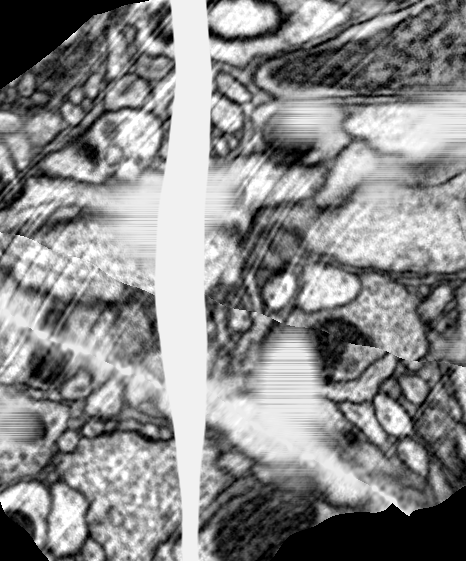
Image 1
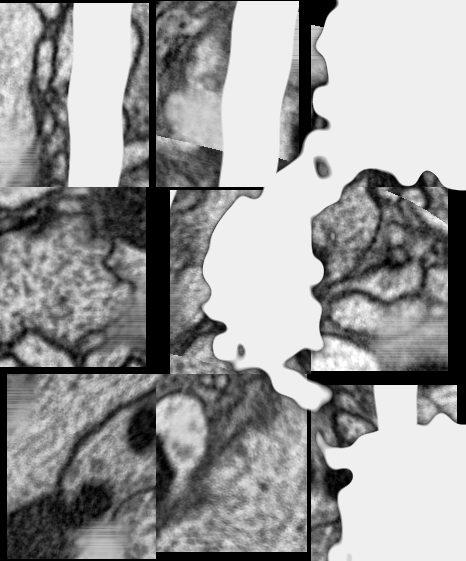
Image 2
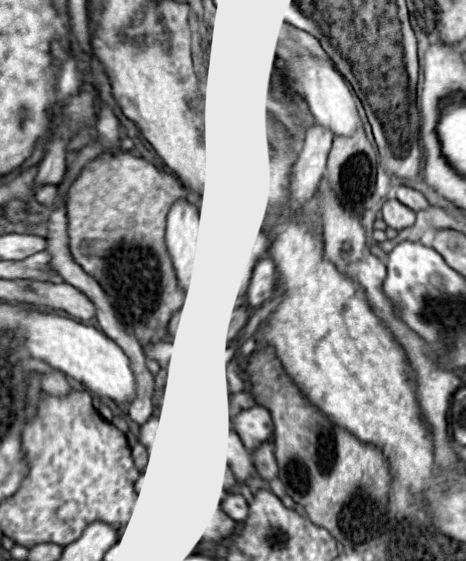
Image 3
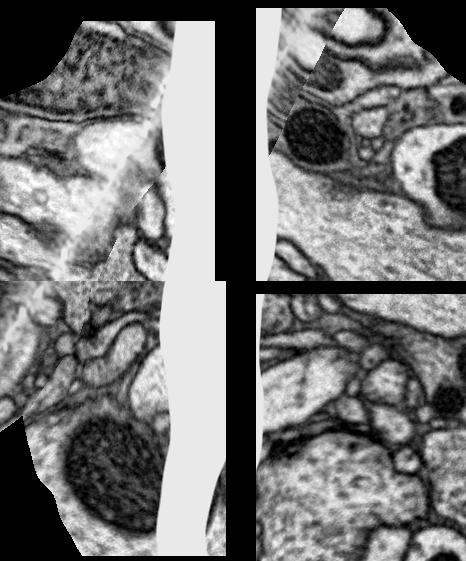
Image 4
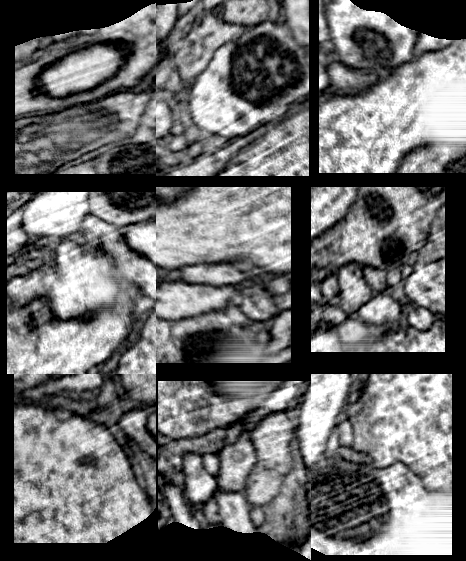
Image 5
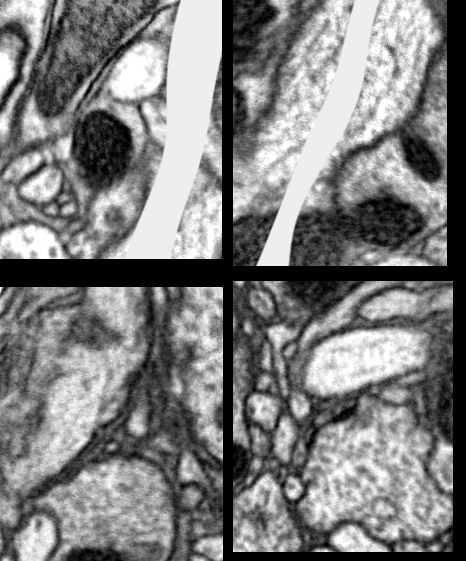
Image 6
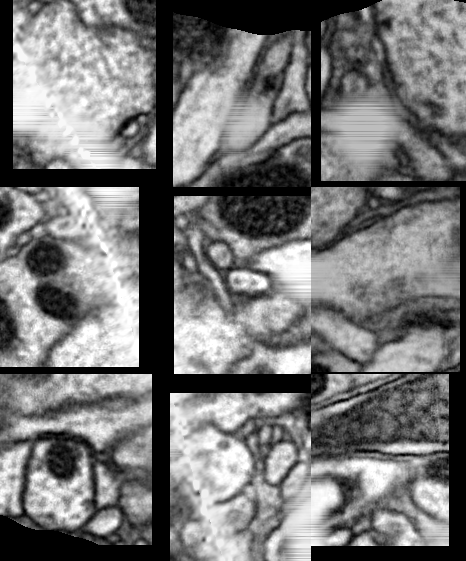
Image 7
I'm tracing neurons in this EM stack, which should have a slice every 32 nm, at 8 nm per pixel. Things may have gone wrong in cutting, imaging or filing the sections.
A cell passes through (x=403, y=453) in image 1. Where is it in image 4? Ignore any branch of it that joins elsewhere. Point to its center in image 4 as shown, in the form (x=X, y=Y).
(x=0, y=413)

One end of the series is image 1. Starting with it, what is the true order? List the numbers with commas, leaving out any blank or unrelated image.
1, 7, 3, 6, 5, 2, 4

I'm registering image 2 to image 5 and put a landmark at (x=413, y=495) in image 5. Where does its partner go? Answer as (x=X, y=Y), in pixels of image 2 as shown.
(x=140, y=274)

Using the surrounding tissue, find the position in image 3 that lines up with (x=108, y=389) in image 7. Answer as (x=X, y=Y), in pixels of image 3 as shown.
(x=398, y=383)

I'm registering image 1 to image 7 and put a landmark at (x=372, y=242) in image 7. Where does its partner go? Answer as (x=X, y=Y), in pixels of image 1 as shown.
(x=409, y=256)

